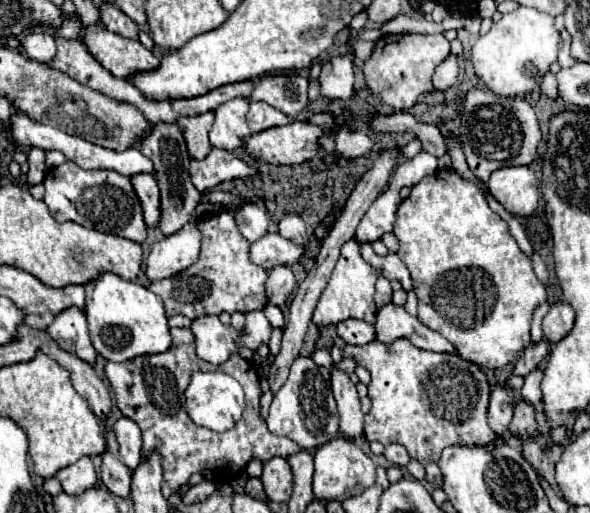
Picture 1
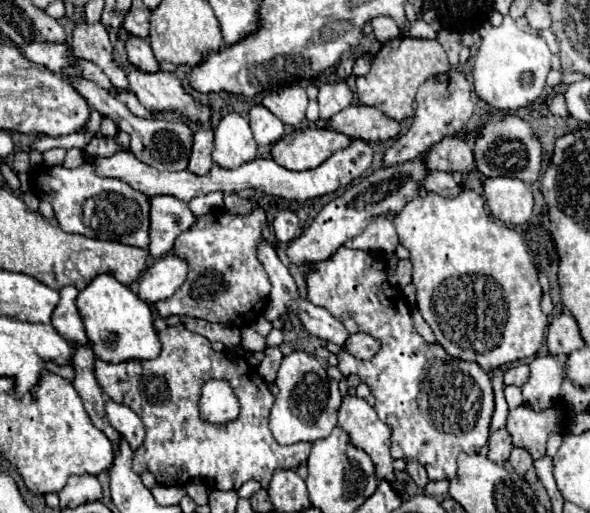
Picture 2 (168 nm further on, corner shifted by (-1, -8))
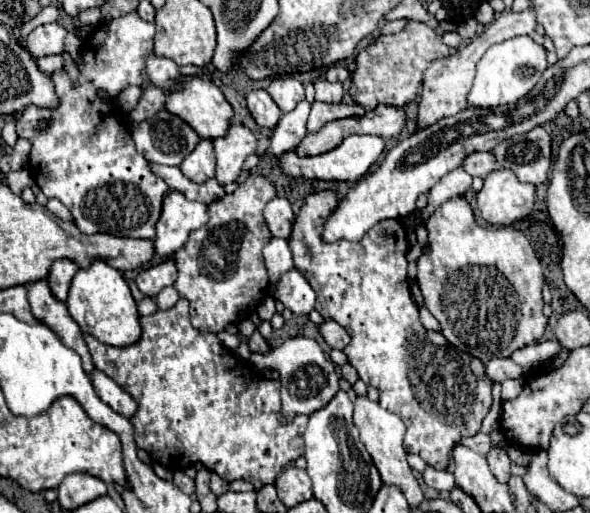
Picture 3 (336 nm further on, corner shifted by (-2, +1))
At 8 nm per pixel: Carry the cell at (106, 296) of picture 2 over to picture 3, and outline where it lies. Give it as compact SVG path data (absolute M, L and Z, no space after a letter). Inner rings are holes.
M101 260L93 262L93 266L89 266L87 270L79 270L73 276L69 298L67 298L67 308L73 320L81 326L81 330L85 334L95 336L103 344L125 348L137 342L143 334L141 324L139 324L141 316L137 310L137 302L131 296L127 280L123 278L119 270L111 268L109 264Z

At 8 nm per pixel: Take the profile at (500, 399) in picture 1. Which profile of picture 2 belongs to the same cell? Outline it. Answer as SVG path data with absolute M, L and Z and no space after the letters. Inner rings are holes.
M498 429L496 433L490 435L490 441L488 441L488 459L496 465L502 465L508 461L510 457L510 451L512 451L512 441L510 441L510 435L506 429Z

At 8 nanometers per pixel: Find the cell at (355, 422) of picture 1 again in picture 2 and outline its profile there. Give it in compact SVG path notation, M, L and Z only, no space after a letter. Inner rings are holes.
M346 397L338 411L338 425L350 435L350 441L364 449L374 461L376 475L394 483L394 459L390 455L390 427L378 421L376 411L360 397Z

